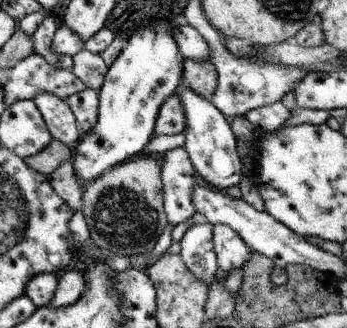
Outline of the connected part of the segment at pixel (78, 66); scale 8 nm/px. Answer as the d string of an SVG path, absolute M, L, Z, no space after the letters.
M82 50L73 58L72 73L83 81L86 88L93 89L95 92L103 86L108 66L103 62L99 54L91 51Z

